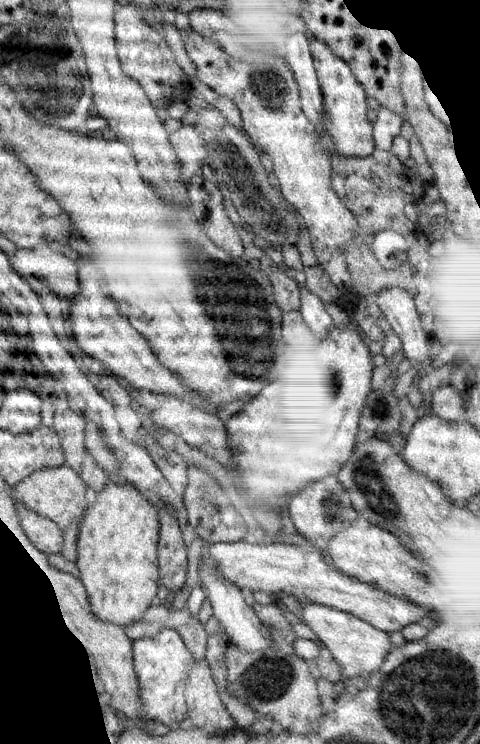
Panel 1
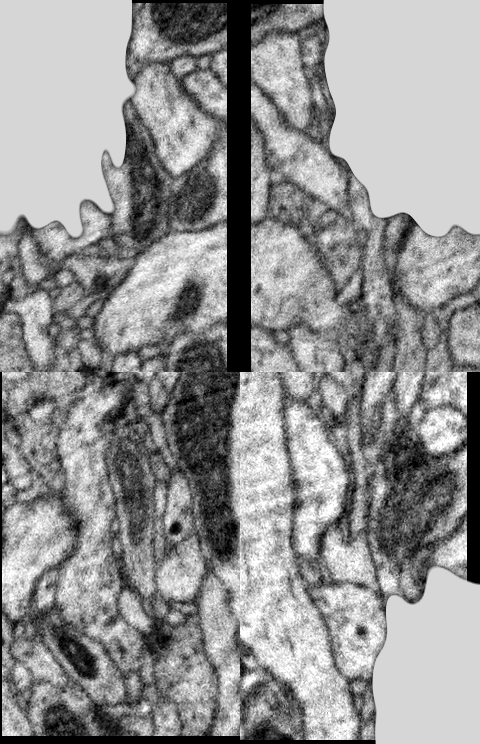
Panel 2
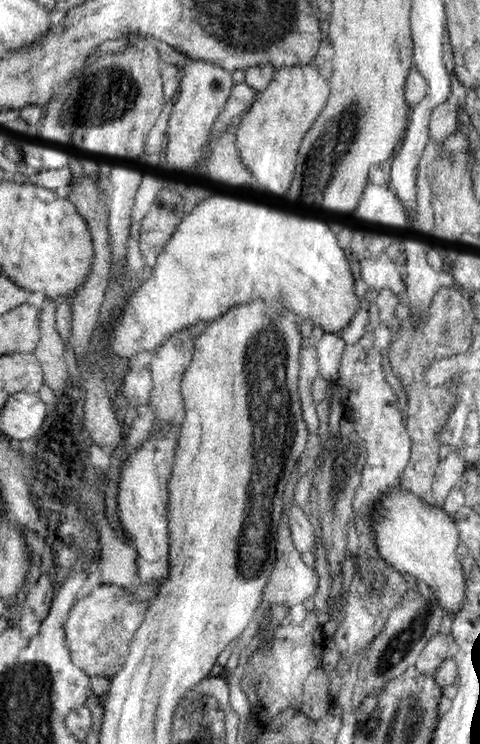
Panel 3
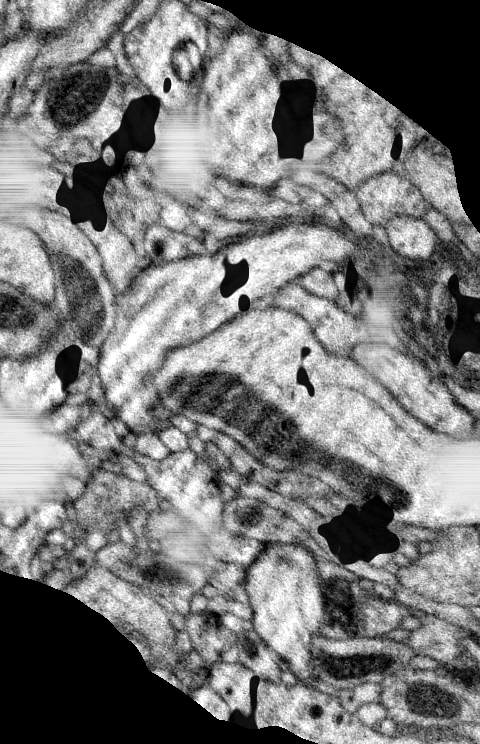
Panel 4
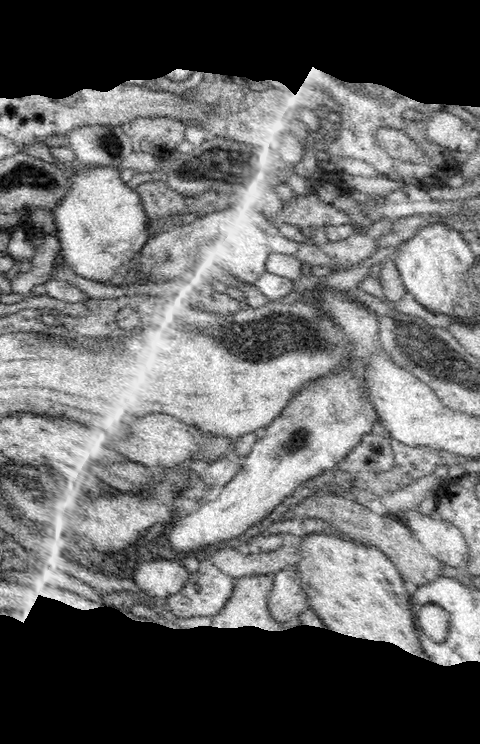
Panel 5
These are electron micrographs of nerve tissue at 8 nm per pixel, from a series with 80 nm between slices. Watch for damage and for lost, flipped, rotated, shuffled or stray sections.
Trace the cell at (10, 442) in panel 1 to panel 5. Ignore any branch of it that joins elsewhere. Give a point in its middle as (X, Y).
(206, 591)

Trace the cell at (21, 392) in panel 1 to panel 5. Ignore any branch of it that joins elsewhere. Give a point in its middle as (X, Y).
(158, 580)

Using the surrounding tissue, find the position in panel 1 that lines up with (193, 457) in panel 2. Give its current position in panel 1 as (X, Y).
(223, 264)

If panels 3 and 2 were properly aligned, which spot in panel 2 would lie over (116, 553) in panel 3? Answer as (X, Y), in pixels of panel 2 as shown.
(350, 556)

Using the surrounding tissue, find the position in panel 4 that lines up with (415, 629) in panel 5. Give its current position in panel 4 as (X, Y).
(207, 62)

